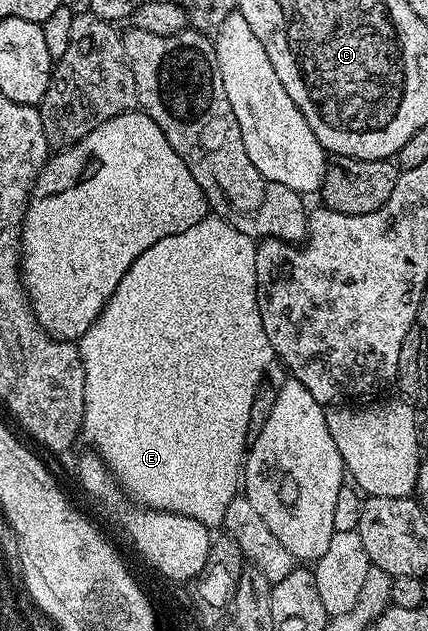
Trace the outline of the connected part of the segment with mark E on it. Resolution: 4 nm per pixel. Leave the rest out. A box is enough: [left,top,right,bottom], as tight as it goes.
[76,213,276,528]

